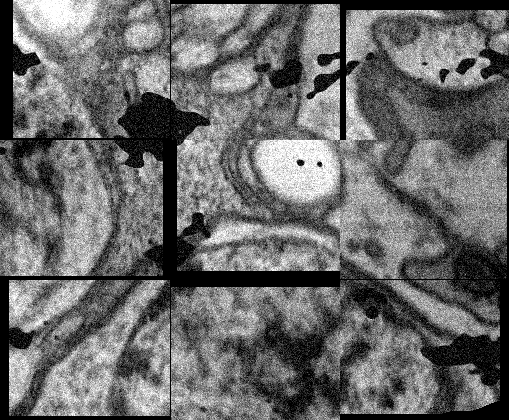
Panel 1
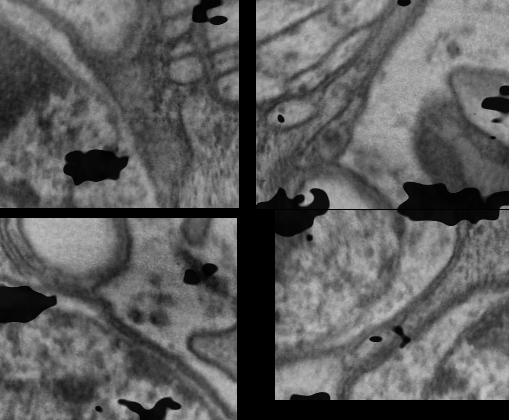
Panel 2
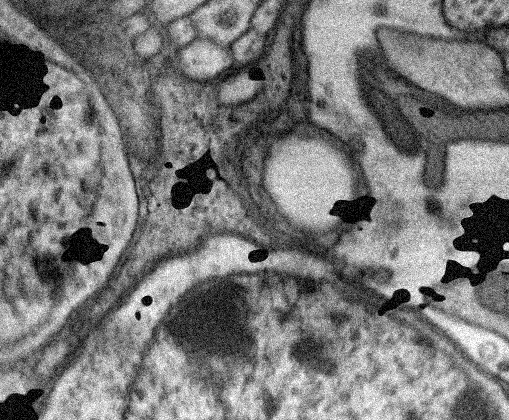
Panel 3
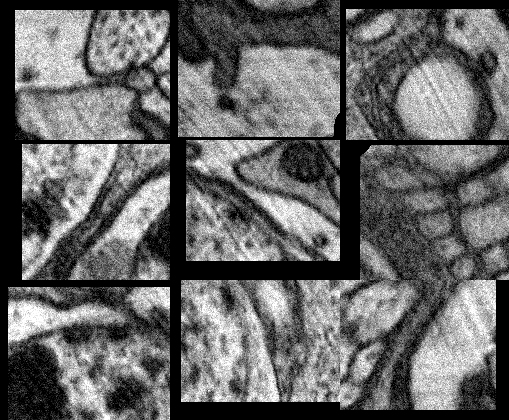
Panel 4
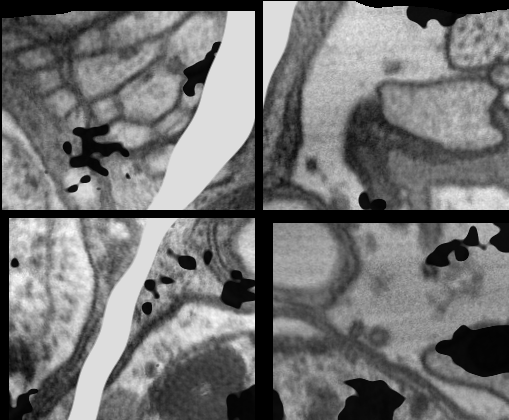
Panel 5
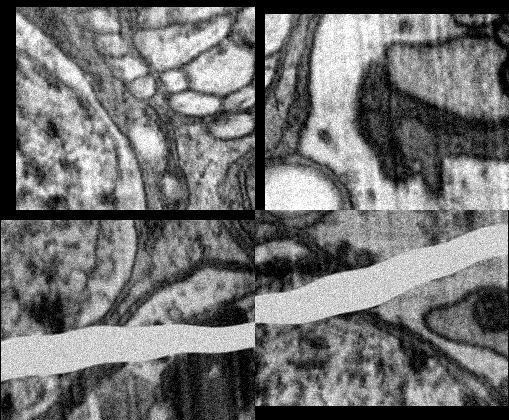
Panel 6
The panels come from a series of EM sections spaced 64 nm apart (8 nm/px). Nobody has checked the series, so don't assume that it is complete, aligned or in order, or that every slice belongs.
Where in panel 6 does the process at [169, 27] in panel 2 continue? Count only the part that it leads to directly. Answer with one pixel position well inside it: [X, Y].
[108, 45]

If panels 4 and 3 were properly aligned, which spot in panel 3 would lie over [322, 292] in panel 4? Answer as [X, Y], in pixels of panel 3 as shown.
[186, 109]

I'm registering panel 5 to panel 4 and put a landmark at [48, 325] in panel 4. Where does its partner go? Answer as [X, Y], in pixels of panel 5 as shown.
[229, 327]

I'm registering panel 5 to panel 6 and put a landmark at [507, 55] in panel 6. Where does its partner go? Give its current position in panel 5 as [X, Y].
[499, 93]

